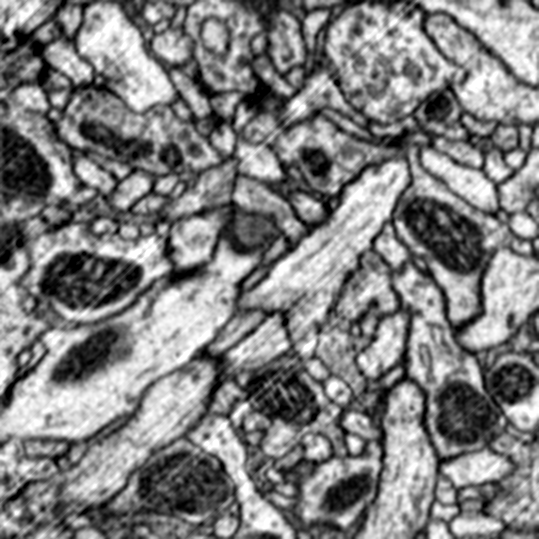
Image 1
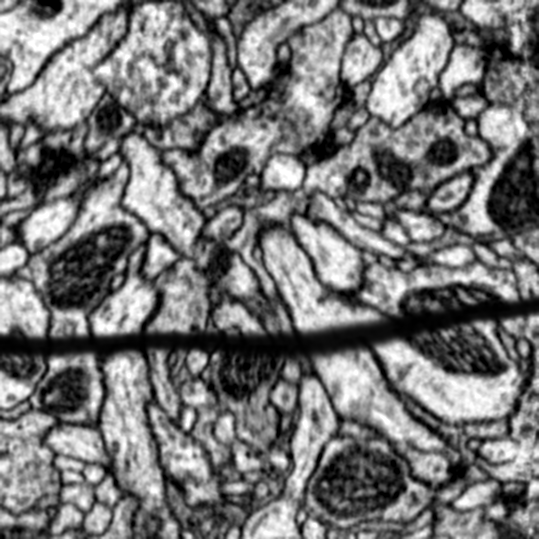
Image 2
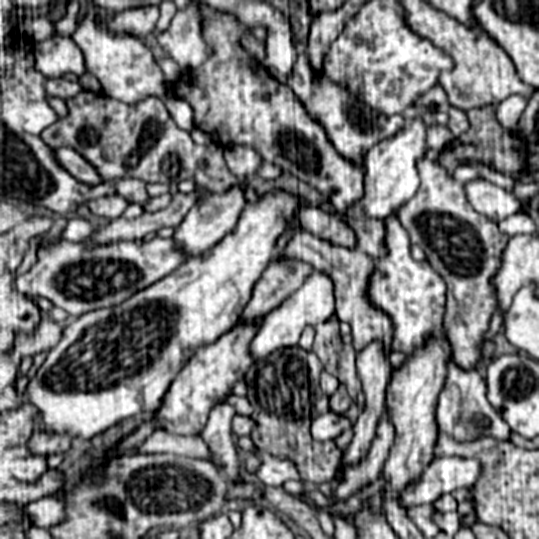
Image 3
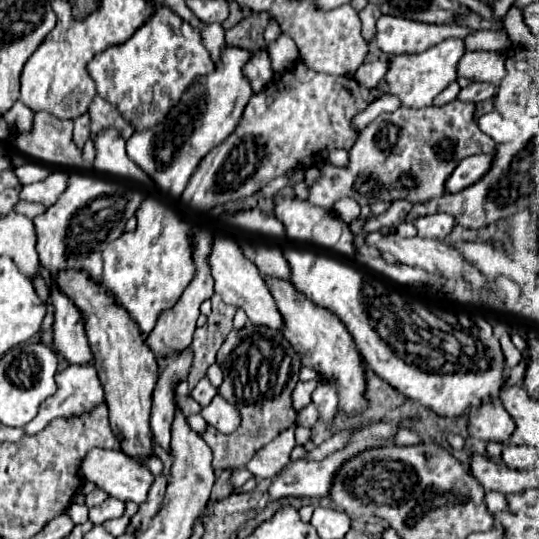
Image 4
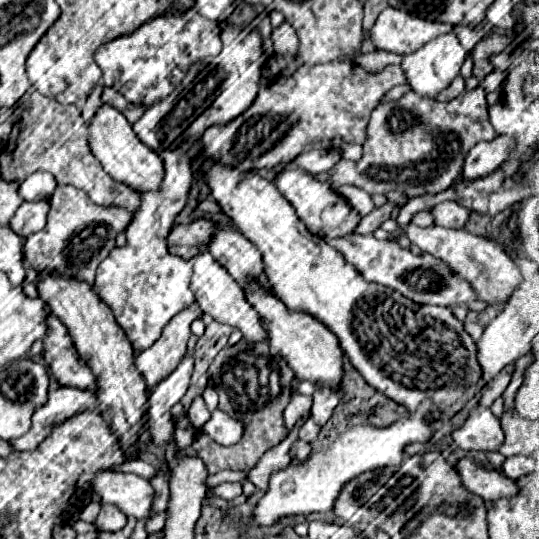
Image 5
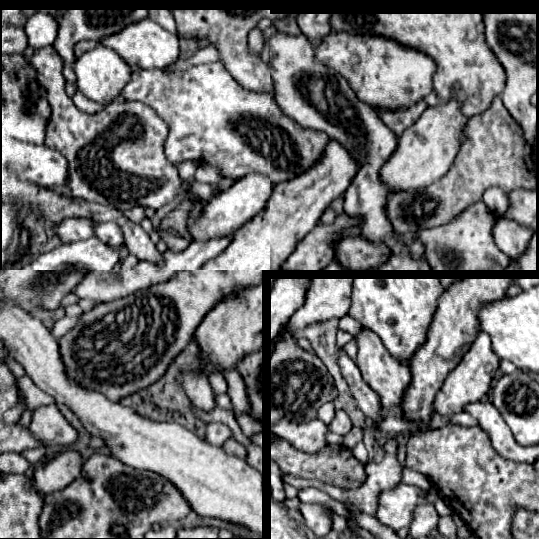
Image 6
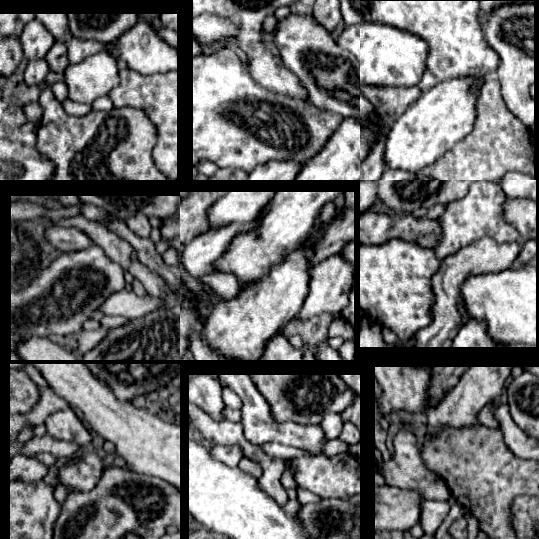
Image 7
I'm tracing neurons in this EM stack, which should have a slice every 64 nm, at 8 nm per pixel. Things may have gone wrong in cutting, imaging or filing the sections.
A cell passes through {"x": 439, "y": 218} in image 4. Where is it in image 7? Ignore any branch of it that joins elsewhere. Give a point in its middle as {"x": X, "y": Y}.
{"x": 67, "y": 240}

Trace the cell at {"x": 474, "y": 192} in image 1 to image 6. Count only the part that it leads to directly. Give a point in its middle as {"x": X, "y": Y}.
{"x": 509, "y": 237}

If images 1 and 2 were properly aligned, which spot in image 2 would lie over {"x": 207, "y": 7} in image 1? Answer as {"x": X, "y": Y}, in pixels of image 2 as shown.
{"x": 333, "y": 21}

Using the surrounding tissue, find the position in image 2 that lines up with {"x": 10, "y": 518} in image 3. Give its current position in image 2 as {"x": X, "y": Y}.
{"x": 516, "y": 499}

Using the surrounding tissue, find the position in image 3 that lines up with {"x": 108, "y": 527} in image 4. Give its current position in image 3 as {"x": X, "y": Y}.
{"x": 434, "y": 536}

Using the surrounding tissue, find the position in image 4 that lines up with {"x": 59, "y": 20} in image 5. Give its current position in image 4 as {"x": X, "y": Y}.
{"x": 56, "y": 27}

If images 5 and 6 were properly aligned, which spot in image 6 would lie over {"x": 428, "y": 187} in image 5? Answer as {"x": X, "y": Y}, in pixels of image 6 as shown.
{"x": 112, "y": 197}

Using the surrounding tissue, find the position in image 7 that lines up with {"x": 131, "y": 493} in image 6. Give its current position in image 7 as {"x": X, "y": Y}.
{"x": 148, "y": 499}

